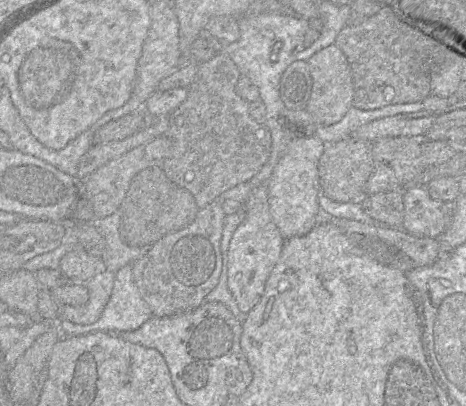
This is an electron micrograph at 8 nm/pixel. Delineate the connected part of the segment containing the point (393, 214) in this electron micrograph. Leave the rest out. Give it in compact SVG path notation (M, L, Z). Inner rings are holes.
M401 190L367 196L361 203L361 207L369 217L389 228L402 227L404 204Z

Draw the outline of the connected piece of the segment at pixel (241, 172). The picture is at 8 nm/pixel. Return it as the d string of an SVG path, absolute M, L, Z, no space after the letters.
M218 52L211 60L199 64L198 71L188 87L187 98L170 114L167 137L171 141L171 151L161 168L173 183L194 196L199 209L218 199L226 190L248 182L261 170L271 153L270 129L252 118L249 103L236 93L240 76L234 61L225 52Z

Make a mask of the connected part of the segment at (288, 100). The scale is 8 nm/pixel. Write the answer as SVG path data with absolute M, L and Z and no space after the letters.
M297 60L284 71L280 80L280 97L288 109L306 109L311 95L312 78L307 61Z

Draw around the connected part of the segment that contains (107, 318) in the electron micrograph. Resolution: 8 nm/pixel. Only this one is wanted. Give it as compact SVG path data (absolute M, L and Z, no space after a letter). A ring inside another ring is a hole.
M132 264L122 267L115 273L114 286L110 299L101 315L93 324L80 325L59 319L61 338L81 336L89 333L106 332L131 332L138 329L153 316L148 304L144 301L135 284Z

